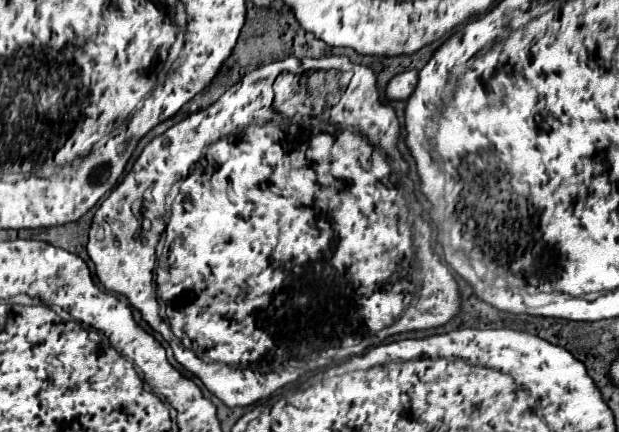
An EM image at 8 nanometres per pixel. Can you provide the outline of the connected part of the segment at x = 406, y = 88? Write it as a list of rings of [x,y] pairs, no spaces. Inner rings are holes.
[[[408,70],[390,80],[386,88],[386,96],[392,100],[406,100],[414,92],[416,84],[418,84],[418,70]]]

